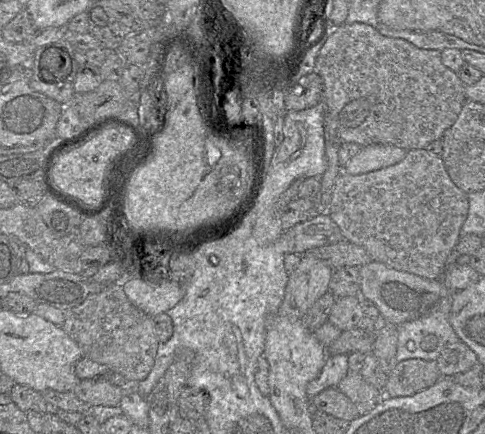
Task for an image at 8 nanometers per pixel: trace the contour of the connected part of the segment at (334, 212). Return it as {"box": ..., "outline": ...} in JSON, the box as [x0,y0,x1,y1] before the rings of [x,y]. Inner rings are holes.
{"box":[326,149,468,280],"outline":[[[420,149],[407,152],[402,161],[380,170],[360,175],[342,172],[334,184],[326,212],[340,228],[345,241],[364,248],[372,261],[435,280],[441,279],[447,258],[461,238],[460,231],[468,210],[467,194],[453,183],[442,157]]]}

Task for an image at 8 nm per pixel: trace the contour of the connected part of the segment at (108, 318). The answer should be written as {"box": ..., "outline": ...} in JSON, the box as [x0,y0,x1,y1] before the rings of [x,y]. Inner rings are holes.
{"box":[61,283,159,385],"outline":[[[121,283],[107,285],[102,291],[87,297],[80,305],[63,312],[65,320],[61,327],[79,345],[84,358],[121,374],[129,385],[147,378],[159,347],[153,316],[147,315],[129,301]]]}

